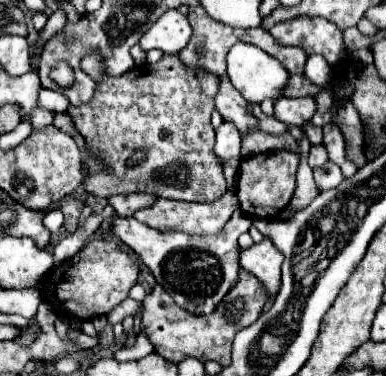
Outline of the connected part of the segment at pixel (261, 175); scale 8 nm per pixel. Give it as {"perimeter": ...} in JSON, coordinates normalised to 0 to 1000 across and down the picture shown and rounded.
{"perimeter":[[[707,399],[635,420],[619,441],[614,527],[619,548],[640,574],[718,574],[749,543],[764,489],[769,489],[769,436],[775,415],[749,399]]]}

